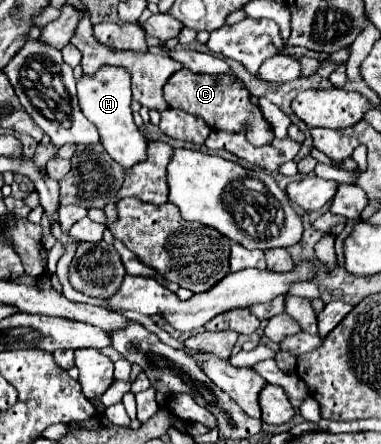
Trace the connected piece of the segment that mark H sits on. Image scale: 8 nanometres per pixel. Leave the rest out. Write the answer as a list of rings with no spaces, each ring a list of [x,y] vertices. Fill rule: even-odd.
[[[106,66],[100,68],[96,76],[82,76],[78,80],[78,98],[80,108],[88,116],[88,120],[98,128],[102,136],[104,150],[122,166],[132,168],[134,164],[140,164],[146,160],[146,136],[136,128],[132,118],[132,94],[130,94],[130,76],[124,72],[124,68]]]

